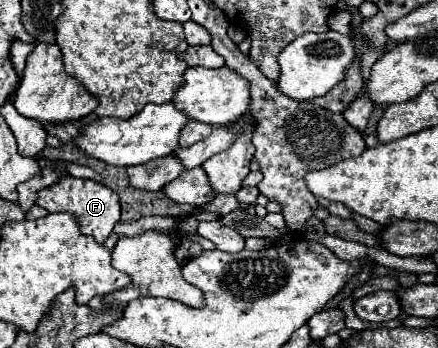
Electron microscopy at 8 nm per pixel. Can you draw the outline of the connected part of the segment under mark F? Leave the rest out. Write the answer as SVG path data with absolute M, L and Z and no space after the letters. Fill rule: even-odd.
M64 176L56 184L40 190L36 204L46 208L48 212L70 212L78 220L80 232L94 236L98 244L106 242L106 238L112 234L114 226L120 220L120 202L118 202L116 192L112 192L110 188L106 188L100 182L74 178L74 176Z

